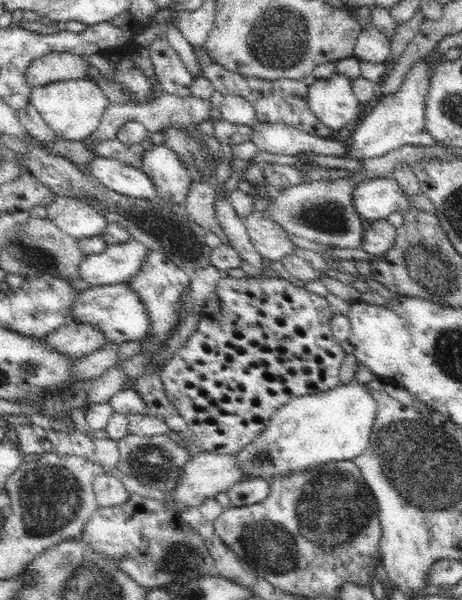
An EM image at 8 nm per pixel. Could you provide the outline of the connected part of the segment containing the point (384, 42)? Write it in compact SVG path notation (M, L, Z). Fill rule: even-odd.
M361 21L362 31L354 46L354 57L359 61L386 63L391 50L391 41L371 23Z

